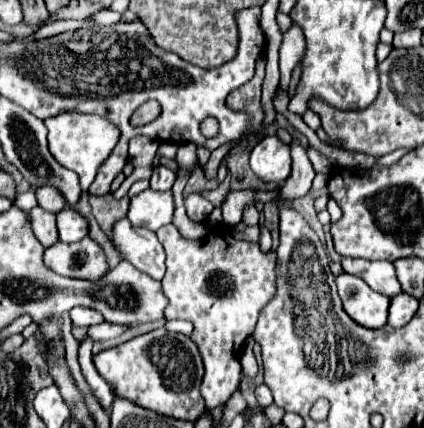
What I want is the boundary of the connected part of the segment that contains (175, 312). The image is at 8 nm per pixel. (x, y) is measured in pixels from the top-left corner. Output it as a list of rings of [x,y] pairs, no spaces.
[[[167,224],[157,230],[157,238],[161,240],[165,254],[167,254],[167,274],[163,278],[163,294],[169,300],[165,308],[167,320],[189,320],[195,324],[193,342],[197,344],[203,364],[205,364],[205,376],[201,384],[201,396],[207,404],[207,408],[225,404],[229,396],[237,390],[241,382],[241,364],[239,364],[239,352],[245,342],[245,338],[253,332],[257,324],[257,314],[261,308],[273,298],[275,294],[275,252],[263,252],[257,242],[243,242],[237,240],[227,224],[213,226],[205,238],[199,240],[187,240],[179,234],[175,224]]]

